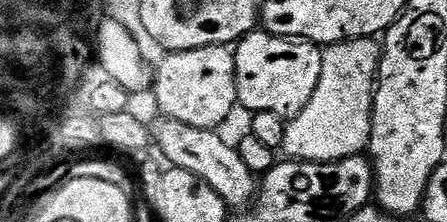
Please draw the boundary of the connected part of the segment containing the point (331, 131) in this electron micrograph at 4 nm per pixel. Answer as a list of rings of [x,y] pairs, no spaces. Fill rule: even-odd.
[[[372,38],[329,44],[323,49],[322,78],[318,78],[318,86],[303,110],[287,121],[282,147],[285,157],[325,164],[361,155],[367,149],[372,133],[374,81],[378,76],[381,51],[381,45]]]

